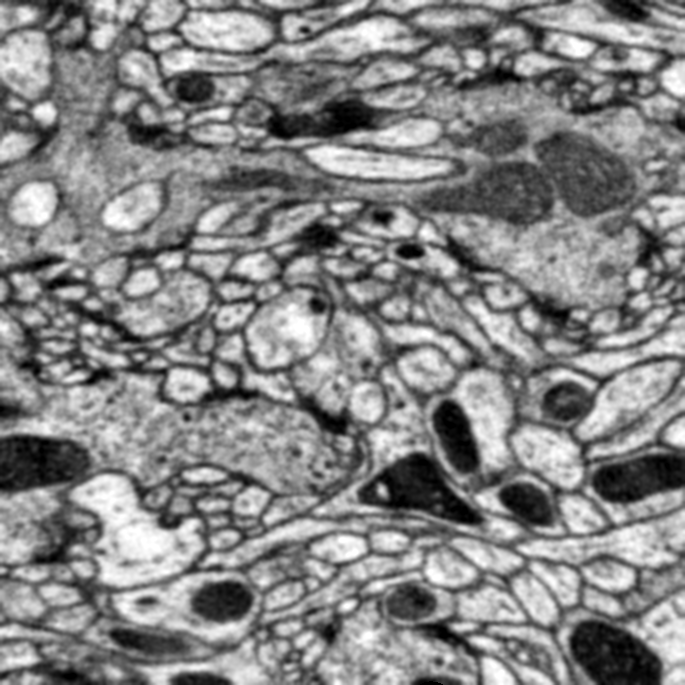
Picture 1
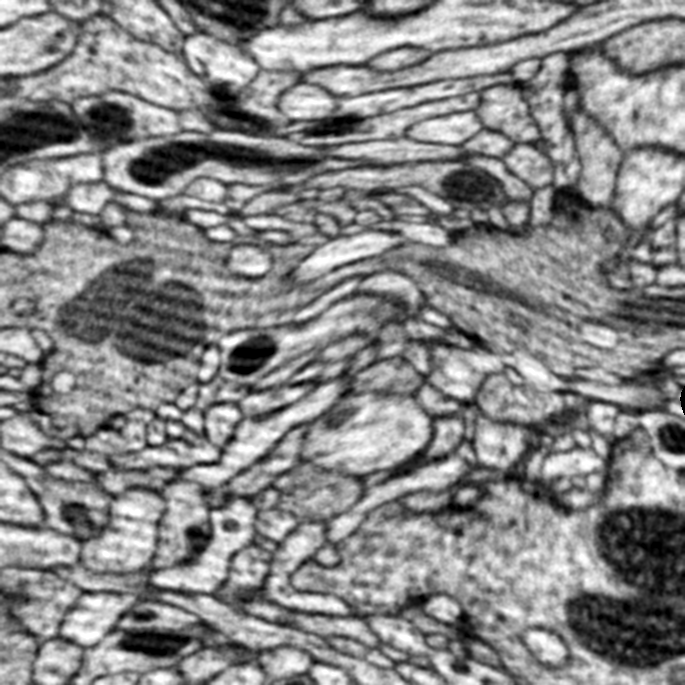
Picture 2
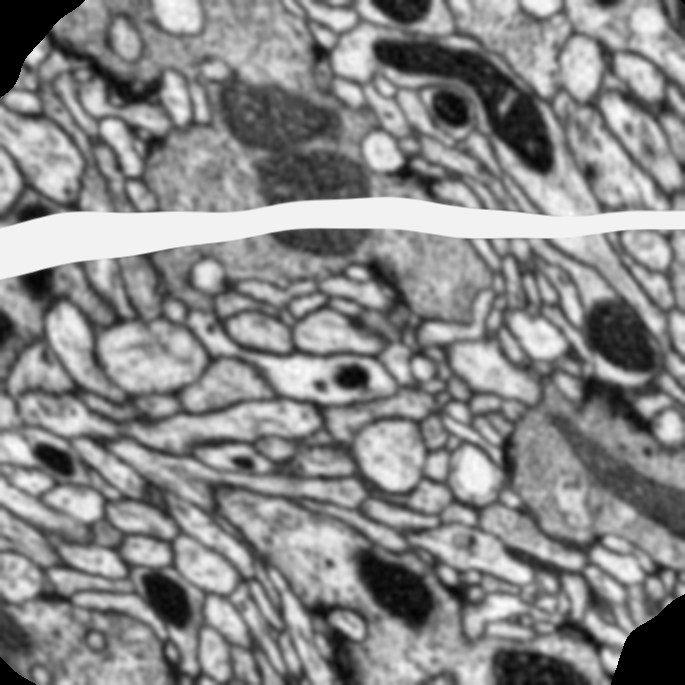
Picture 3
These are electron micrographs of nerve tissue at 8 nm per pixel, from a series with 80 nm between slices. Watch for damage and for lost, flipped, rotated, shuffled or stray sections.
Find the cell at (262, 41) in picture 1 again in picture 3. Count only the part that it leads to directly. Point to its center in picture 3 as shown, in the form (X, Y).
(653, 251)

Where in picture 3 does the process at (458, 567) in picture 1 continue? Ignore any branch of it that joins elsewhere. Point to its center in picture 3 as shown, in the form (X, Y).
(150, 552)

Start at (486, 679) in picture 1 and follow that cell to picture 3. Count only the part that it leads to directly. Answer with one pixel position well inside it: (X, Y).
(16, 577)

